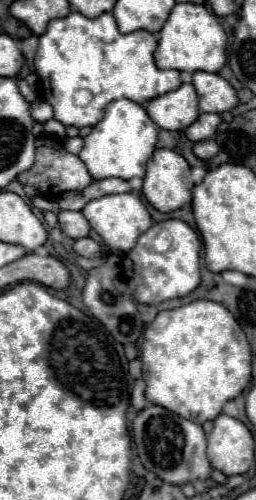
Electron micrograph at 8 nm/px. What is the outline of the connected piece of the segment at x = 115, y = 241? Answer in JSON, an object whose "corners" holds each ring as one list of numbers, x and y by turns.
{"corners":[[119,193,119,195,105,195,105,197,99,197,99,199,93,199,83,207,81,213,89,221,91,229,101,235,103,243,115,255,125,255,127,251,131,251,135,247,139,235,143,231,147,231,153,223,147,207,143,205,143,201,135,193]]}

